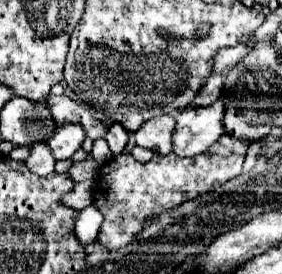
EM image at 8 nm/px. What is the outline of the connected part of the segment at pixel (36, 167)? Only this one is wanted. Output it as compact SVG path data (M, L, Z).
M37 144L37 146L33 146L29 158L25 160L25 166L37 176L47 176L49 174L49 162L53 164L53 156L51 156L47 144Z

